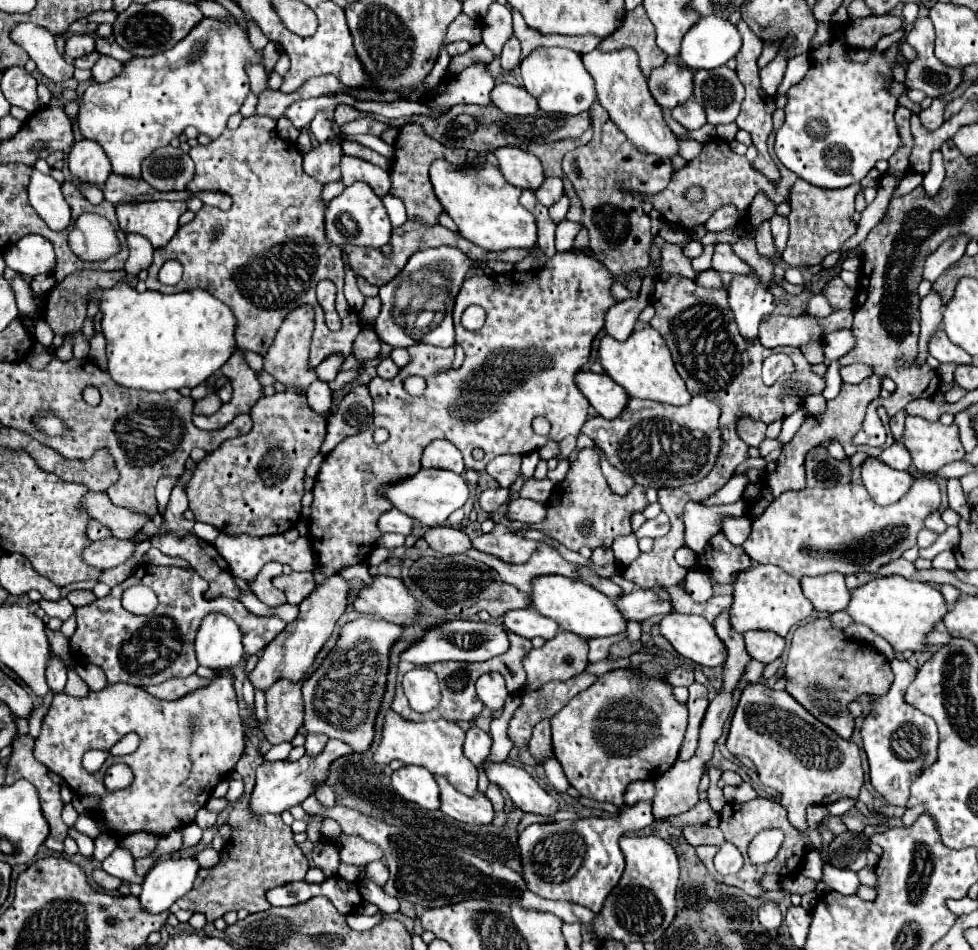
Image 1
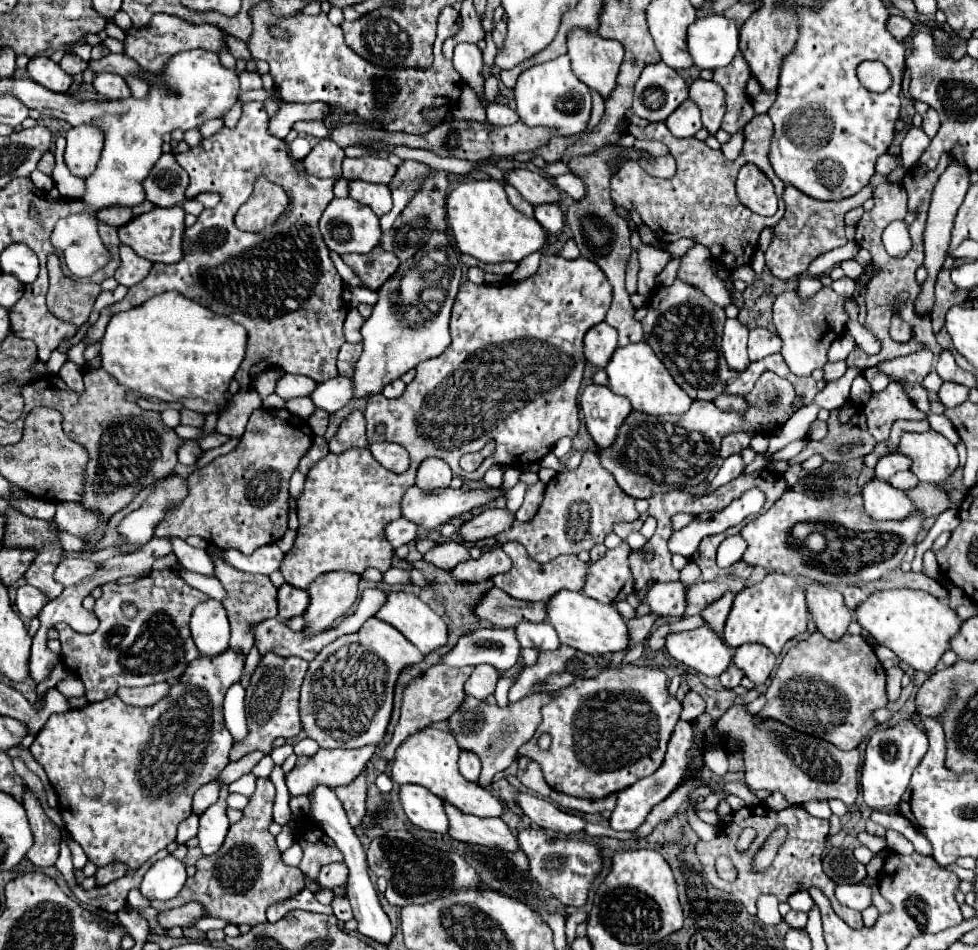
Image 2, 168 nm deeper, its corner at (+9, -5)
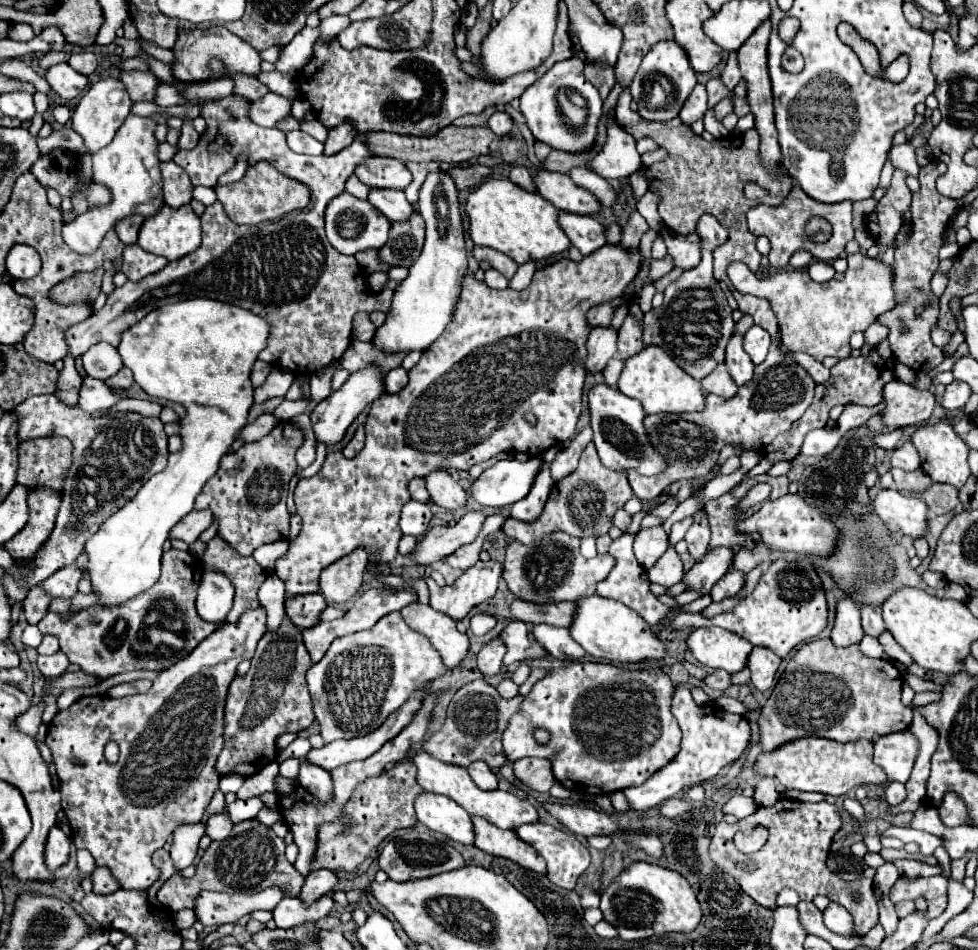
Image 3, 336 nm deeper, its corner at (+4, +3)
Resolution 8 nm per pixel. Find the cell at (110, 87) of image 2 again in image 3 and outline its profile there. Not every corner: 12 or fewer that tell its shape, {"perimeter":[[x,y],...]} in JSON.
{"perimeter":[[124,71],[132,101],[154,101],[158,79],[150,71]]}

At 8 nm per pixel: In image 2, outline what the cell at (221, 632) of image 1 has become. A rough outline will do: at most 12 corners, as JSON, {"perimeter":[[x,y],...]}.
{"perimeter":[[207,601],[191,615],[191,637],[205,657],[229,649],[223,603]]}

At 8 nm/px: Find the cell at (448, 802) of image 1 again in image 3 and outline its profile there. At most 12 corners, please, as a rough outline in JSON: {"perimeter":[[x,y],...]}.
{"perimeter":[[472,817],[476,847],[546,875],[544,859],[514,831]]}

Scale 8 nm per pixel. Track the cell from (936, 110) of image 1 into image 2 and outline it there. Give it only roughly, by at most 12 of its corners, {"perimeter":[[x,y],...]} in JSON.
{"perimeter":[[909,127],[901,145],[907,171],[931,139],[921,127]]}

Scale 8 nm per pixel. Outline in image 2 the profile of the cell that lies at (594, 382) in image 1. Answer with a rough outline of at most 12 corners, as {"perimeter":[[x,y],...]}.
{"perimeter":[[585,387],[579,405],[599,447],[615,441],[629,399]]}

